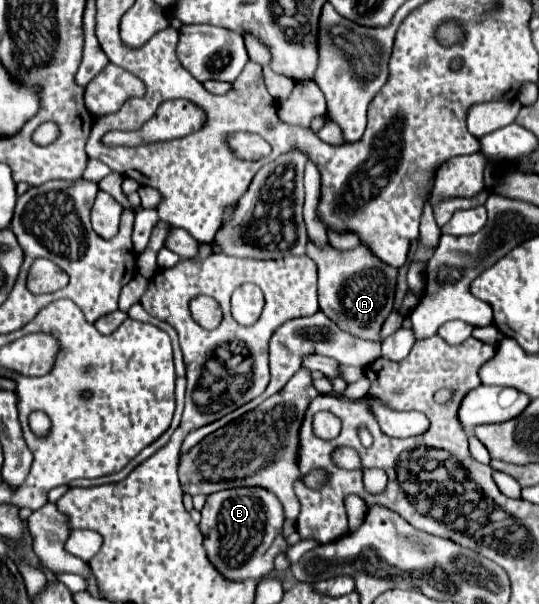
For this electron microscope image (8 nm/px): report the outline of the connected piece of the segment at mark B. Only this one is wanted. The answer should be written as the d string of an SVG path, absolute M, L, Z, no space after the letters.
M238 486L206 496L200 530L210 562L232 580L260 580L274 570L274 558L288 548L282 538L284 510L278 498L260 486Z

